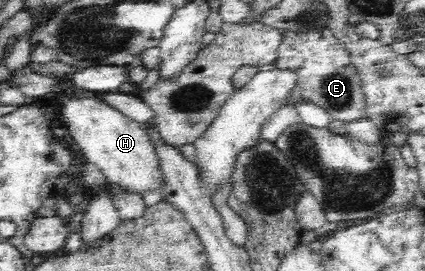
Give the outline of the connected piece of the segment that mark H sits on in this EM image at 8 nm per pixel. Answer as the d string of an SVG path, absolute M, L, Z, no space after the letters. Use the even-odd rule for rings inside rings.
M67 91L67 96L61 98L59 114L61 114L61 120L63 120L64 126L71 134L73 142L81 148L86 162L97 166L111 185L119 185L124 190L141 194L148 191L161 190L162 182L160 181L161 171L158 163L158 154L149 139L149 135L138 122L128 119L107 101L97 98L97 94L83 95L72 91Z

